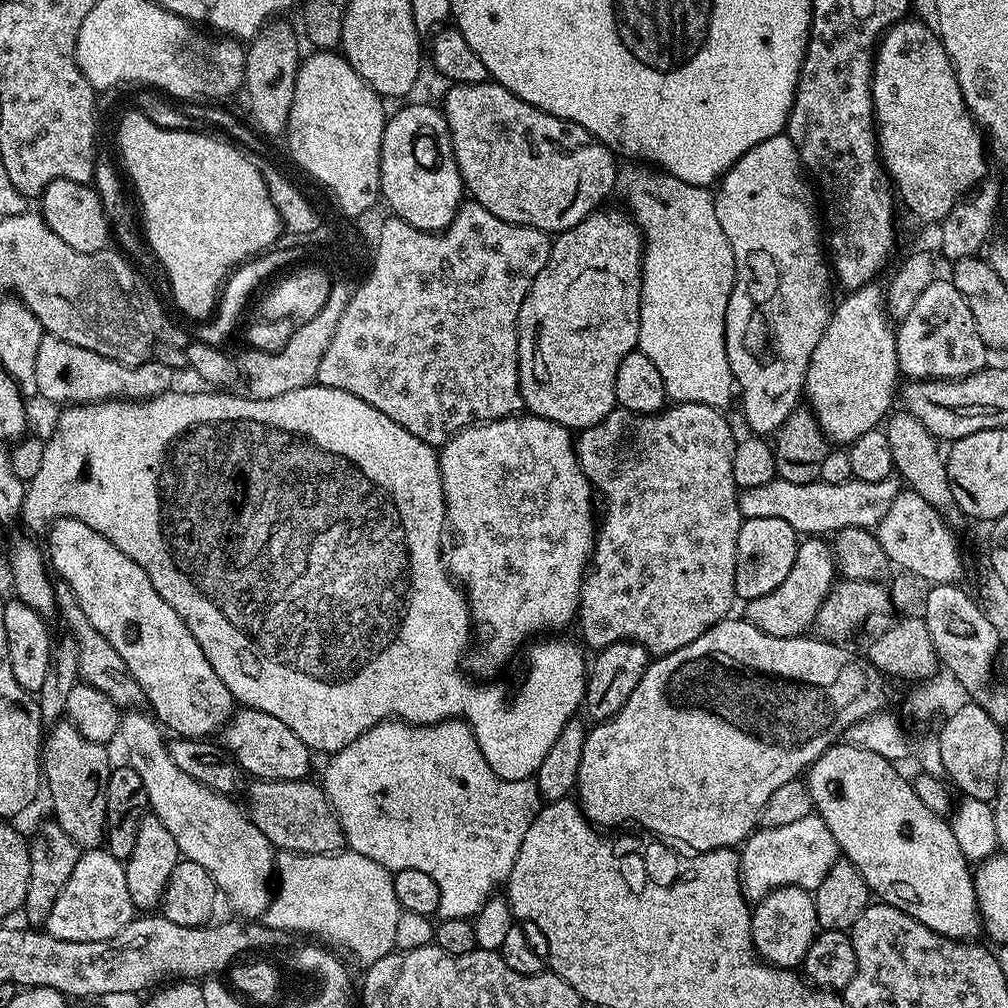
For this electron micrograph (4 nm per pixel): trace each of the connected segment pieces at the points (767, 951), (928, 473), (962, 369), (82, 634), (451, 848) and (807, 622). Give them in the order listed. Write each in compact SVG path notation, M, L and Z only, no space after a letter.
M774 888L752 908L752 946L760 959L778 968L799 969L809 946L818 935L818 930L812 926L812 910L816 901L808 904L813 898L811 895L796 896L797 888Z
M903 410L893 411L882 430L886 438L890 438L890 454L894 454L894 469L899 479L911 491L922 494L922 498L926 498L926 502L930 502L930 506L934 506L941 514L953 511L954 494L948 481L948 466L941 441L932 436L930 430L926 430L926 426L914 418L914 414Z
M948 278L932 280L918 302L914 302L910 314L899 321L896 349L901 373L914 380L961 380L964 376L987 368L989 350L978 334L977 323L970 314L966 298Z
M63 582L56 584L56 609L59 619L62 618L68 623L67 631L78 644L79 679L83 683L94 686L94 690L102 690L102 694L106 694L106 698L110 698L110 702L114 702L122 710L139 709L145 703L142 686L134 682L130 674L130 666L122 662L122 654L118 654L118 650L114 650L114 646L110 646L110 642L106 642L106 638L98 634L94 622L86 618L78 602L78 594L74 594L74 590L70 590L70 586Z
M395 718L384 720L381 724L370 726L366 734L358 734L350 746L342 750L331 753L327 757L328 765L324 768L324 780L322 787L325 795L328 796L328 803L332 805L336 812L337 820L341 823L344 831L345 845L351 851L365 855L373 862L389 869L391 873L398 870L423 870L434 878L435 885L438 886L440 901L436 916L440 920L446 918L462 918L463 920L475 917L481 906L493 895L496 887L503 885L508 879L510 870L514 870L514 858L518 858L518 850L522 850L522 838L526 838L526 830L530 830L532 817L540 813L542 807L542 797L536 788L535 779L531 780L507 780L498 778L494 770L486 763L486 758L482 758L482 750L478 750L478 738L474 738L472 728L467 720L459 718L454 720L443 720L437 724L407 724L404 720Z
M820 536L801 539L796 549L794 566L790 566L790 574L782 581L782 586L778 586L778 590L770 590L770 594L764 594L762 598L747 601L746 619L758 626L758 630L778 638L805 635L815 625L818 610L822 602L826 602L837 579L838 571L831 543Z

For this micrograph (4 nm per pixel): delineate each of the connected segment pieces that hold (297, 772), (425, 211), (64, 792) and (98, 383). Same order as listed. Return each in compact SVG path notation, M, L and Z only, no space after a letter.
M241 707L233 715L231 721L224 725L223 736L222 744L228 755L240 765L247 775L249 772L249 777L257 780L302 780L309 775L308 771L312 768L314 756L302 742L302 738L298 738L298 734L294 734L294 730L290 730L290 726L286 726L286 722L278 722L278 718L274 718L270 714L262 714L262 710Z
M408 104L385 119L380 147L380 194L383 203L386 202L392 207L391 215L395 219L404 220L418 230L443 232L450 226L460 205L465 203L466 189L462 182L462 174L458 170L458 162L454 158L448 123L439 107Z
M67 718L60 719L56 724L51 725L47 729L46 735L42 741L42 780L46 785L46 796L52 799L52 812L54 815L55 823L62 826L62 830L66 830L66 834L70 834L70 838L74 838L76 845L81 848L81 850L96 850L105 843L106 833L108 831L108 823L106 822L106 786L108 785L108 779L112 773L114 767L113 761L108 761L108 751L109 749L103 744L98 742L90 742L90 738L82 738L82 734L79 730L73 726L71 720Z
M44 335L42 346L38 346L38 359L34 366L34 382L39 399L49 400L59 406L71 406L74 404L99 404L101 400L149 400L152 396L160 396L173 387L173 369L162 366L154 358L139 364L133 368L127 368L124 364L114 362L94 350L86 350L82 346L74 346L74 342L66 342L57 336Z

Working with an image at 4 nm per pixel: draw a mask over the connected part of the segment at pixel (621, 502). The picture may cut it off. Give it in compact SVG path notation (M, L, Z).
M673 403L650 416L617 406L612 409L610 415L602 418L602 422L583 429L575 437L574 447L580 469L586 474L586 478L598 493L599 499L600 496L604 499L605 504L604 512L602 508L602 519L598 524L592 562L584 574L584 586L580 591L578 625L580 624L581 637L579 636L579 639L589 649L592 647L592 650L599 650L616 642L629 640L643 646L652 658L674 654L674 650L682 650L682 646L690 646L694 638L706 634L706 630L710 630L718 621L725 619L731 613L728 611L731 610L732 603L737 603L736 547L742 517L738 506L738 489L734 482L732 463L738 440L737 437L732 437L732 428L723 415L725 413L719 408L700 404Z

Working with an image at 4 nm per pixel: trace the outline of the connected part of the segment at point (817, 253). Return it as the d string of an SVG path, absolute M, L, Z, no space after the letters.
M786 134L766 138L766 142L758 142L745 156L725 172L714 192L718 222L722 226L722 234L726 234L726 242L730 242L730 250L734 254L736 279L733 282L732 292L729 295L728 309L725 312L725 352L728 355L729 368L732 379L738 389L738 402L744 407L744 420L749 424L751 431L756 434L775 434L786 422L786 418L796 411L804 396L804 383L810 366L810 358L814 354L814 346L822 339L822 334L832 317L833 301L828 301L828 276L830 280L830 260L826 255L825 245L822 243L822 224L816 221L818 200L814 195L814 188L806 179L805 169L800 163L800 155L794 142Z

